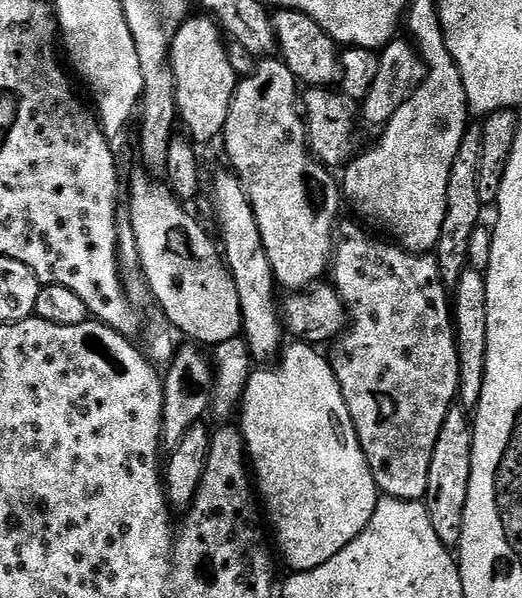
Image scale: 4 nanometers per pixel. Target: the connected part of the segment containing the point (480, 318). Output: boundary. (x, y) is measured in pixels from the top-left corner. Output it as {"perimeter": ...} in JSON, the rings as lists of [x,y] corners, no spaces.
{"perimeter":[[[466,268],[463,276],[459,276],[451,290],[451,313],[459,360],[459,402],[466,408],[475,408],[481,399],[487,368],[487,284],[482,271]]]}

